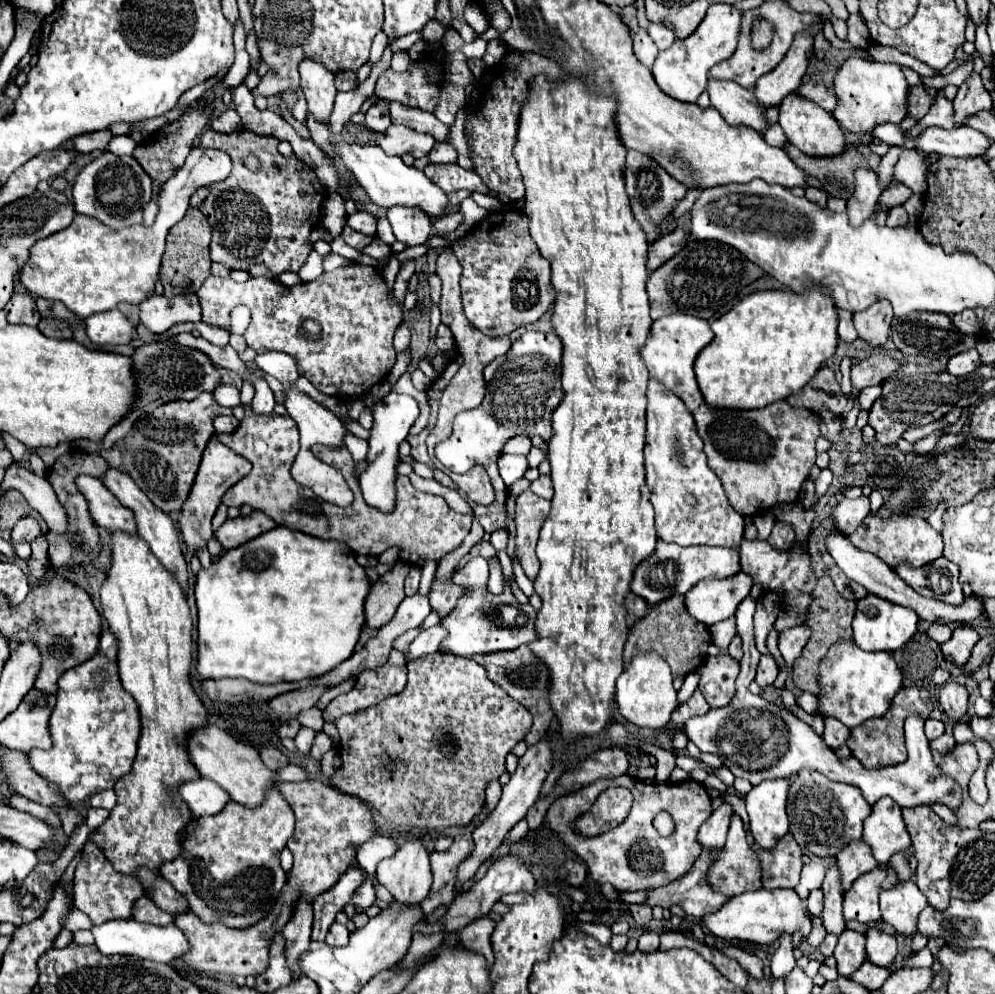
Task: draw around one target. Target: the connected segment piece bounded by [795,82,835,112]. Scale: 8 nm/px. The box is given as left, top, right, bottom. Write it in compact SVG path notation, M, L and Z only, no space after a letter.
M807 82L807 84L801 84L797 90L795 90L795 94L799 94L799 96L803 96L803 98L807 98L807 100L813 100L817 106L821 106L823 110L831 110L831 108L835 108L835 92L833 92L833 88L827 88L827 86L823 86L823 84L813 84L813 82Z

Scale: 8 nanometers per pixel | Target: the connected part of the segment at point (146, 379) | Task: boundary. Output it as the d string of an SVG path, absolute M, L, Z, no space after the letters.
M147 344L137 348L133 354L133 372L139 386L135 408L143 408L155 400L193 400L201 392L213 392L219 386L219 374L211 360L203 352L179 344Z

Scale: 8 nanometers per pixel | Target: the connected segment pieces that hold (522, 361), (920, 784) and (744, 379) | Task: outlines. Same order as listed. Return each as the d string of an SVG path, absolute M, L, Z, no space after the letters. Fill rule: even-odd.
M525 332L519 336L511 350L495 358L485 370L485 384L487 392L481 406L473 410L465 410L457 414L451 438L437 444L435 454L437 460L453 470L453 472L467 472L471 466L479 464L487 470L493 488L495 488L495 502L489 506L473 504L475 518L481 522L485 532L495 532L505 526L505 500L507 500L507 486L499 478L497 460L501 454L503 444L517 434L541 436L545 442L551 440L551 414L563 398L561 390L561 340L555 332ZM559 398L559 400L557 400Z
M747 596L737 612L737 630L742 640L743 657L740 661L740 672L737 676L737 692L733 702L725 708L711 708L703 716L695 716L685 722L685 734L701 752L721 756L723 764L737 776L749 780L753 786L763 780L775 778L791 778L801 768L819 770L829 780L845 782L857 786L869 804L875 804L879 798L889 796L901 808L915 808L915 806L931 806L931 804L945 804L949 810L957 810L963 804L959 784L941 772L941 768L933 762L929 740L923 734L923 720L919 716L909 716L905 722L905 740L909 758L903 764L867 770L863 768L853 756L837 758L835 752L823 742L823 738L805 722L801 722L791 712L775 706L775 702L767 702L761 696L749 692L749 684L755 678L755 670L759 664L759 650L754 638L753 616L755 614L755 598Z
M815 288L805 294L765 290L743 298L735 308L723 314L711 324L715 338L699 352L695 360L695 376L699 390L711 408L721 410L755 410L765 408L775 400L803 390L803 386L815 376L823 362L827 362L837 348L837 310L831 296L821 294Z

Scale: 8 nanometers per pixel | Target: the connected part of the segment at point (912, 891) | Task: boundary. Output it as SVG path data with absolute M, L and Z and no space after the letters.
M897 884L881 894L881 918L901 936L913 936L917 930L917 916L927 906L925 894L913 884Z

